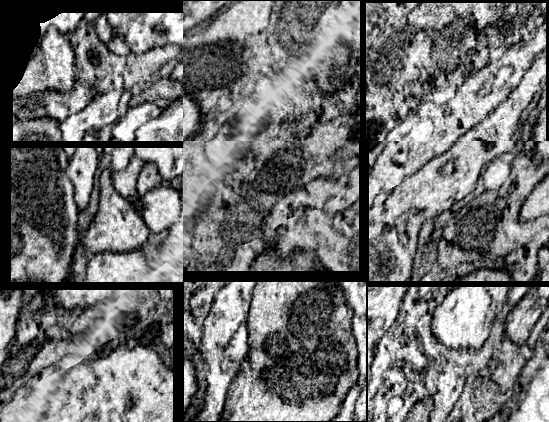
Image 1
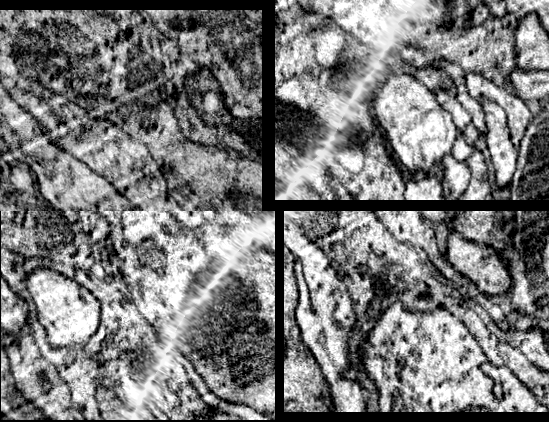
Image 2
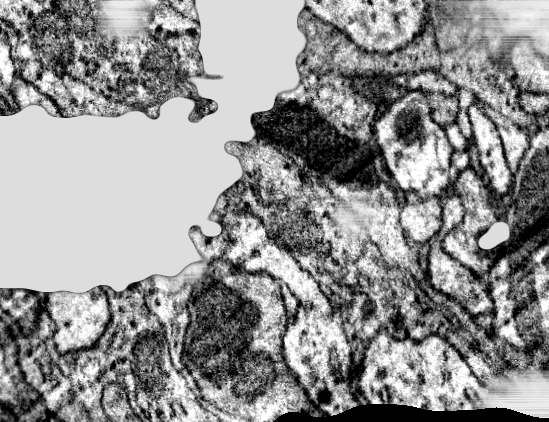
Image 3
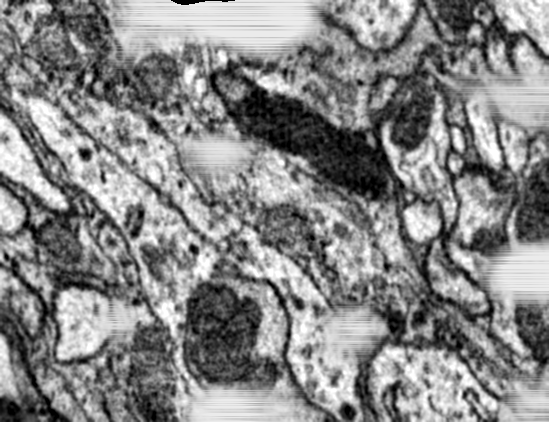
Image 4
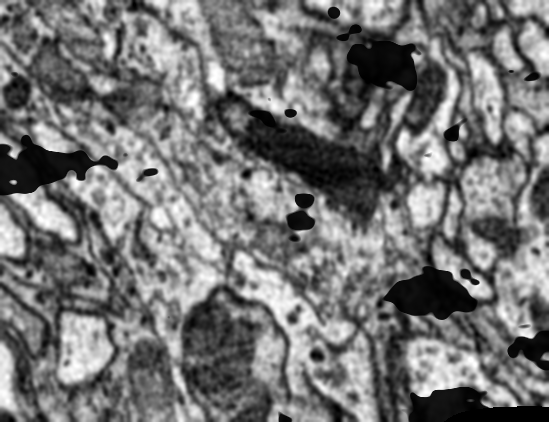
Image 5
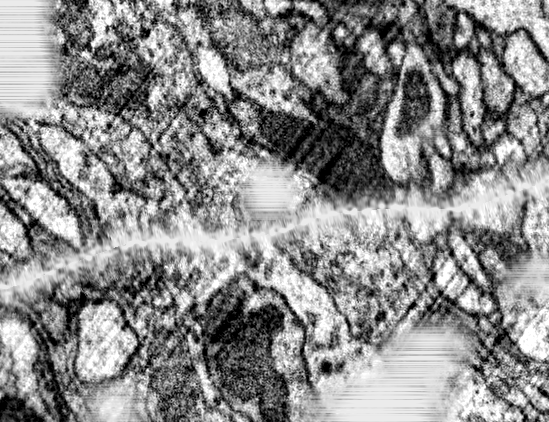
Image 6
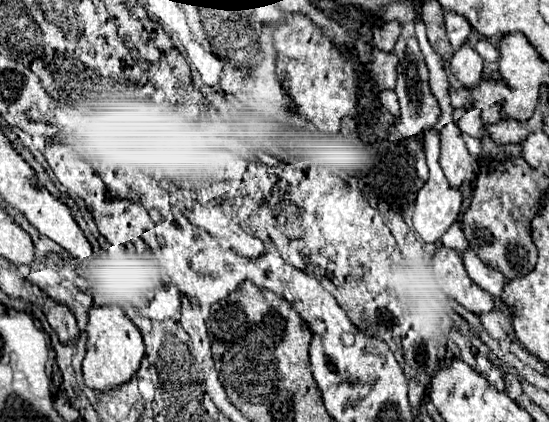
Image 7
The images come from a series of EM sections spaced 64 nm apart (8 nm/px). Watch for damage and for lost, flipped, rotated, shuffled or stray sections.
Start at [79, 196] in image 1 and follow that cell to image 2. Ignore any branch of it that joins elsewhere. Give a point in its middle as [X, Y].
[504, 153]

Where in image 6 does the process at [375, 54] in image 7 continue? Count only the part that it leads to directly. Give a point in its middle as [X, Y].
[395, 50]

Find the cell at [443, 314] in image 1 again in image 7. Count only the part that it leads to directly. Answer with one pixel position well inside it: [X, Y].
[116, 348]

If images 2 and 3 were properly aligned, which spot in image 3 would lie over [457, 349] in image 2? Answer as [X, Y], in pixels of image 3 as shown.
[442, 369]

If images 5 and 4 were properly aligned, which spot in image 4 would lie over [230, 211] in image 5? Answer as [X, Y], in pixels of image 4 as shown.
[235, 196]

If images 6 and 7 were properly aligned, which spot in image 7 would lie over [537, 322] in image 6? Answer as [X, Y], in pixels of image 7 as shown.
[540, 320]

